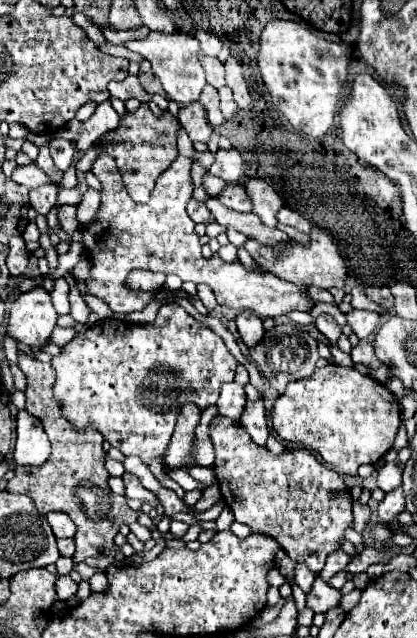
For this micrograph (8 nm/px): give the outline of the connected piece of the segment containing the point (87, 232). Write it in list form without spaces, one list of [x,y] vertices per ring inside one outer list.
[[[100,154],[94,160],[92,172],[98,176],[102,184],[102,204],[96,212],[96,220],[80,228],[80,242],[84,244],[87,258],[92,262],[92,270],[86,280],[88,292],[104,300],[118,314],[142,310],[156,296],[156,292],[128,288],[126,276],[136,268],[146,268],[162,274],[176,274],[184,282],[190,280],[194,284],[208,284],[218,304],[238,310],[250,310],[262,318],[276,318],[292,310],[308,312],[314,302],[308,300],[306,288],[298,288],[270,274],[248,272],[240,262],[228,264],[218,256],[202,256],[198,234],[194,232],[194,222],[186,212],[186,204],[190,202],[194,192],[190,168],[192,158],[178,156],[178,160],[158,178],[150,202],[136,204],[122,184],[116,160],[112,160],[110,154]]]

